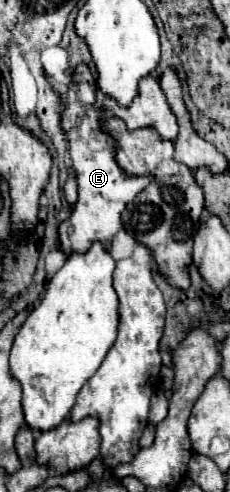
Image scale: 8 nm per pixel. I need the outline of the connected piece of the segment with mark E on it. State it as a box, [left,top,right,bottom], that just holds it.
[46,64,150,256]

